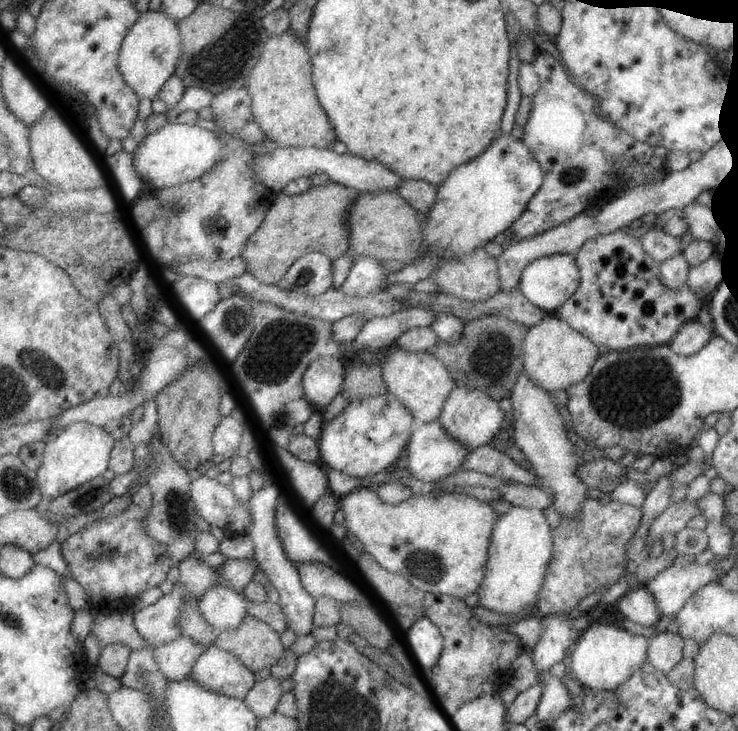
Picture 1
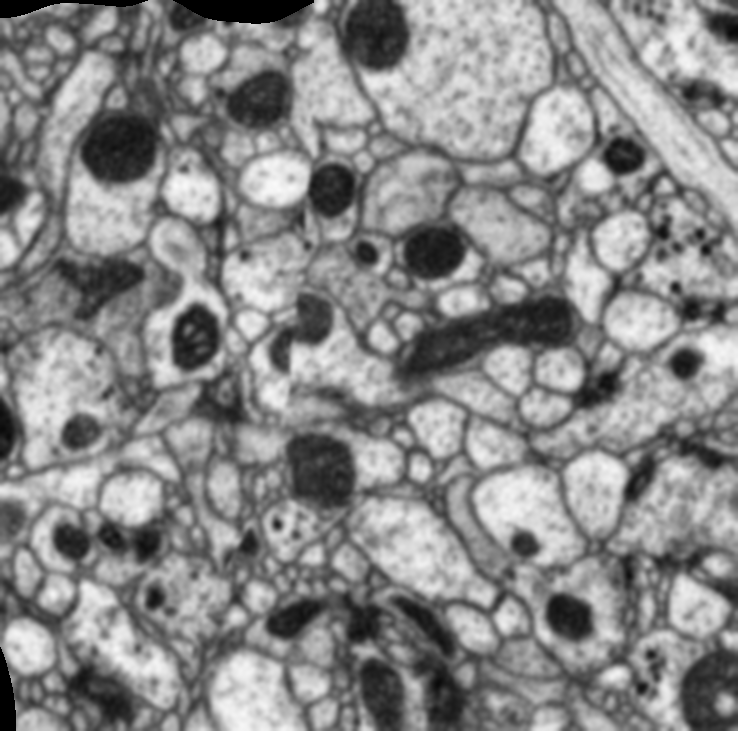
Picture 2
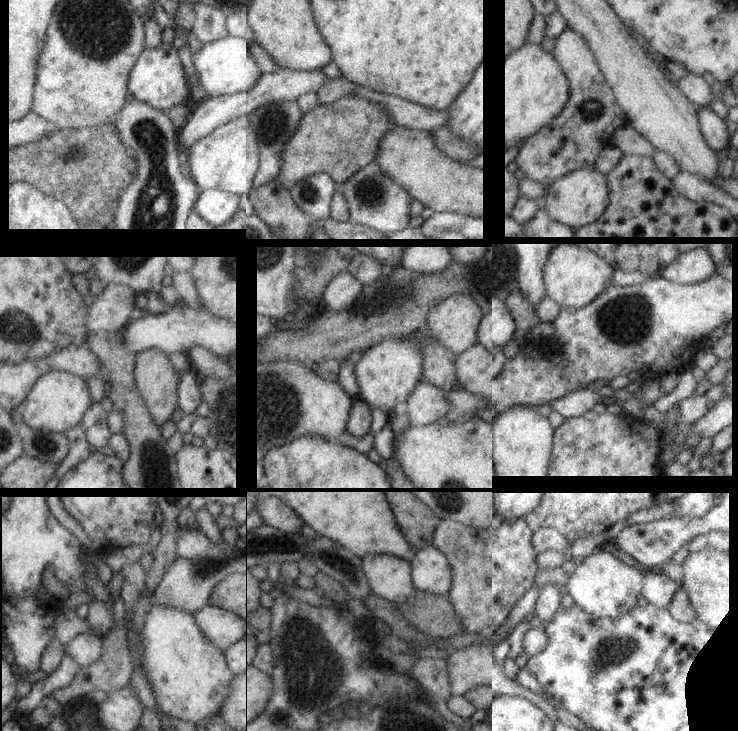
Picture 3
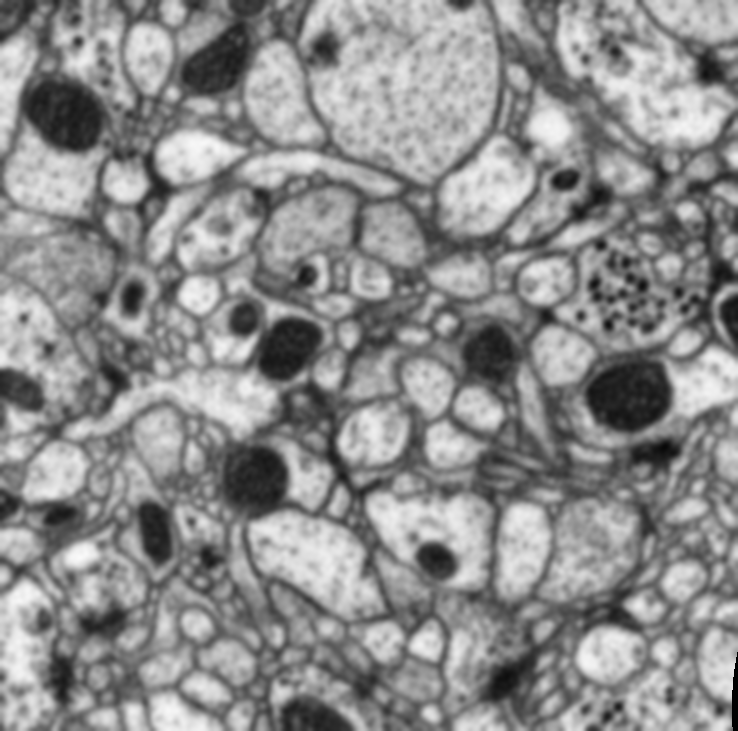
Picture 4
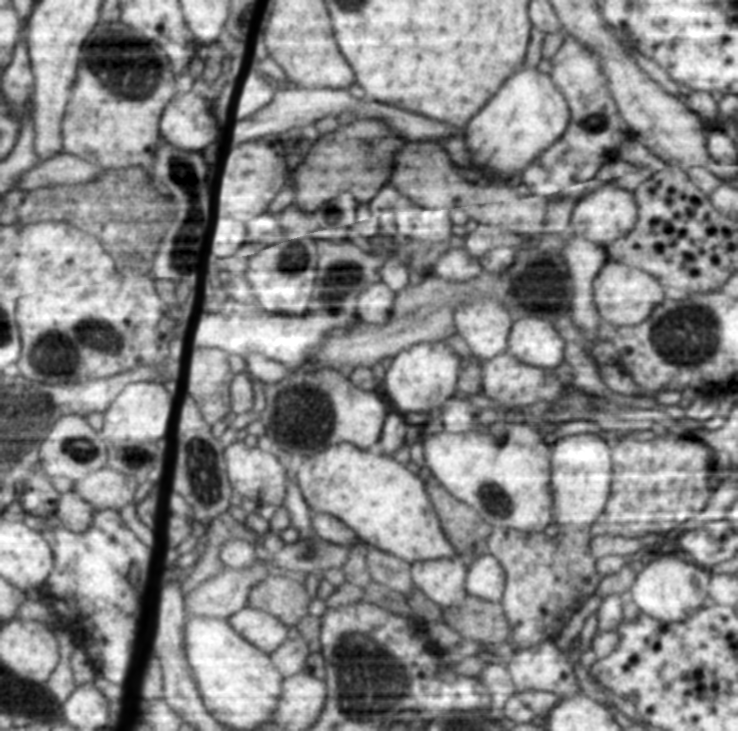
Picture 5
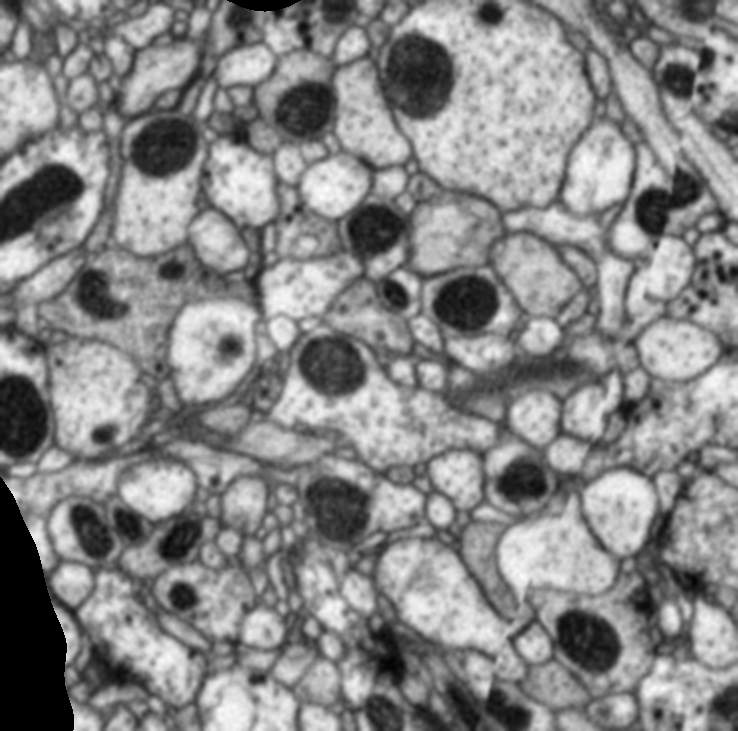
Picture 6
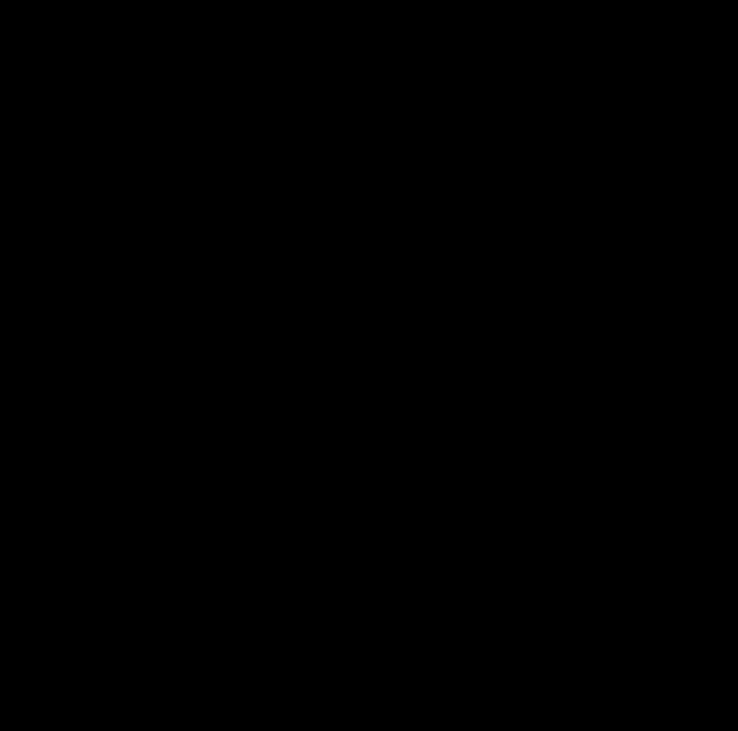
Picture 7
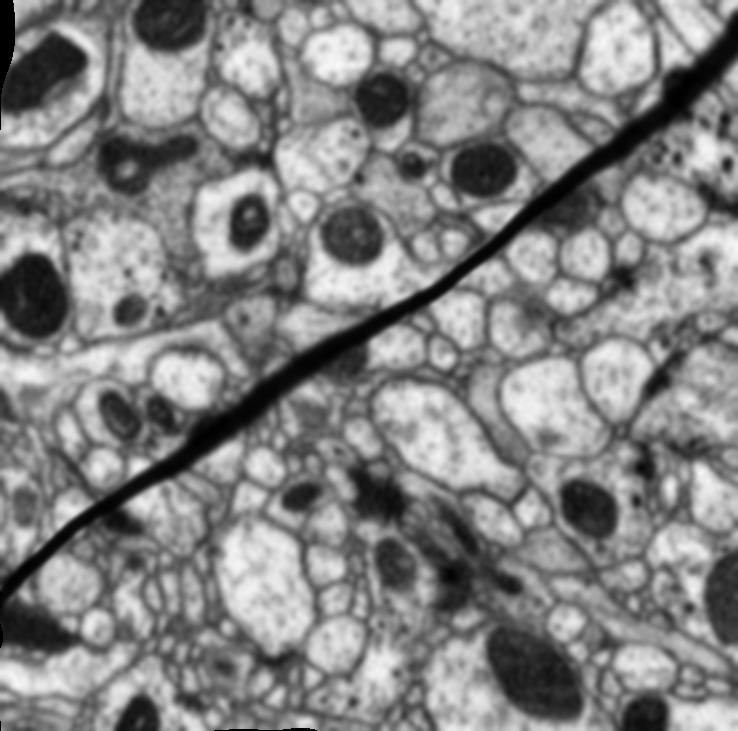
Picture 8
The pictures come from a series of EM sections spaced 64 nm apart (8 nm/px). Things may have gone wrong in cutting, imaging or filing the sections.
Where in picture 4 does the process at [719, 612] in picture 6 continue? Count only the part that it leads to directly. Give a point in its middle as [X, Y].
[608, 653]

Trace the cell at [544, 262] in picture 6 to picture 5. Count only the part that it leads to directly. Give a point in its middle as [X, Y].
[422, 172]

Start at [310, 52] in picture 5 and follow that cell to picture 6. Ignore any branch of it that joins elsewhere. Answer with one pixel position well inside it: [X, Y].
[364, 126]

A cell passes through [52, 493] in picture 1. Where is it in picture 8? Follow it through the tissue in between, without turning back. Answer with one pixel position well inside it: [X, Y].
[187, 379]

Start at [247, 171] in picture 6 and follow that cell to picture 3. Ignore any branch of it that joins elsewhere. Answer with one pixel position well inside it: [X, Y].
[156, 79]

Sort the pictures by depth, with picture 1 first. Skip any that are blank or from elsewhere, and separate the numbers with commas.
1, 4, 5, 3, 2, 8, 6

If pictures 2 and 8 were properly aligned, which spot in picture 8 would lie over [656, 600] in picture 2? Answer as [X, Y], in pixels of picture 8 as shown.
[678, 494]

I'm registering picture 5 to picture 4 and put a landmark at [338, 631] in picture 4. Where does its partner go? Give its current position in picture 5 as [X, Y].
[397, 570]

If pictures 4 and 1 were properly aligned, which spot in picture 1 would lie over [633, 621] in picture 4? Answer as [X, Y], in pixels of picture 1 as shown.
[630, 622]

